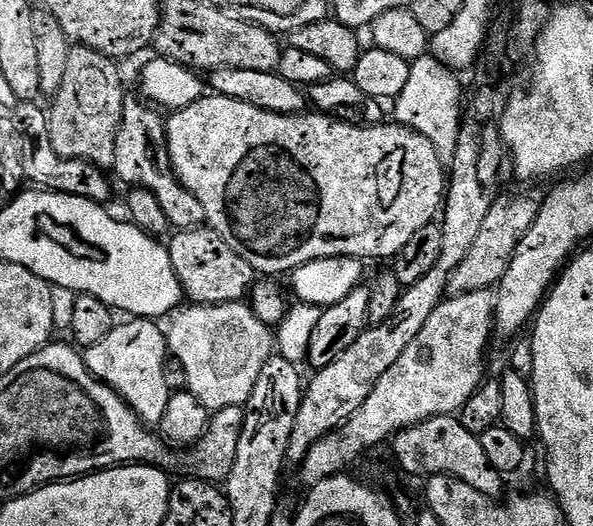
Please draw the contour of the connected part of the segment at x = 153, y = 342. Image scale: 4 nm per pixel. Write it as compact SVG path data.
M129 318L126 324L114 323L111 334L103 342L84 349L87 370L107 386L111 386L135 410L146 426L160 425L167 411L171 387L165 381L165 356L170 355L166 333L153 318Z

